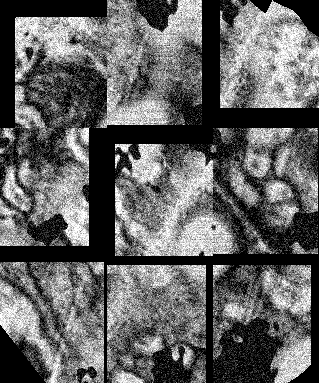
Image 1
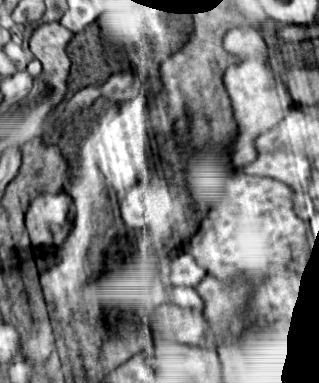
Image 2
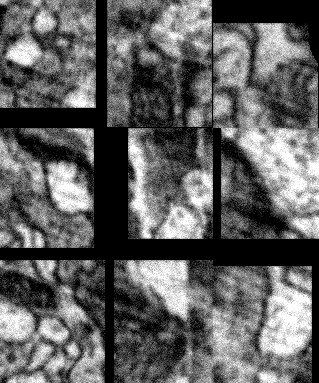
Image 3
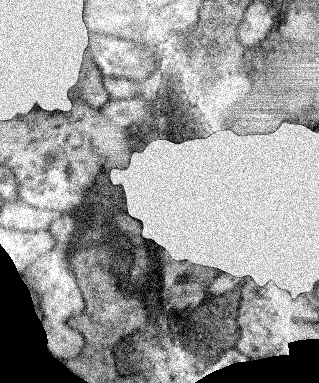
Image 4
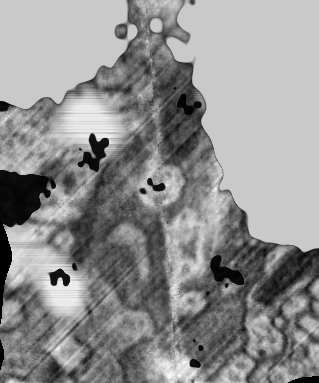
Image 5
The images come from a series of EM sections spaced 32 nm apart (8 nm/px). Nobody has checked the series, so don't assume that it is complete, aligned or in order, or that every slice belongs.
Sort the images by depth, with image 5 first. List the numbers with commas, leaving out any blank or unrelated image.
5, 4, 2, 3, 1

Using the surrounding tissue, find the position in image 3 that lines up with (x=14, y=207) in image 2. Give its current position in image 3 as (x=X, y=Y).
(x=37, y=200)

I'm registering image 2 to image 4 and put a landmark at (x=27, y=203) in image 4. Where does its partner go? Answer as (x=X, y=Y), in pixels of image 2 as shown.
(x=278, y=181)

